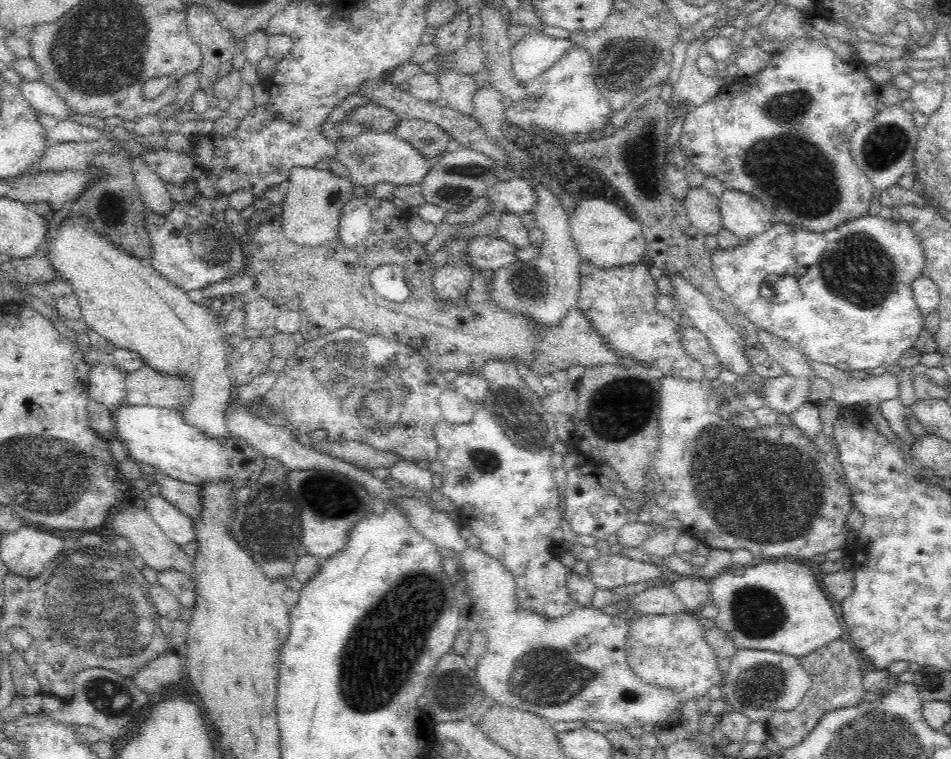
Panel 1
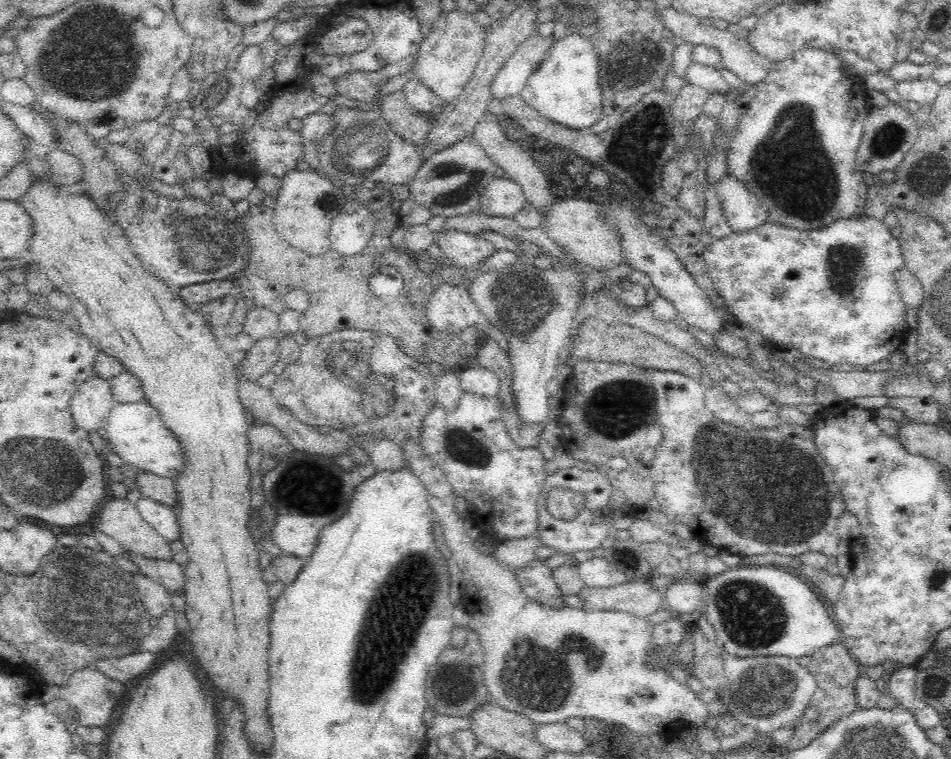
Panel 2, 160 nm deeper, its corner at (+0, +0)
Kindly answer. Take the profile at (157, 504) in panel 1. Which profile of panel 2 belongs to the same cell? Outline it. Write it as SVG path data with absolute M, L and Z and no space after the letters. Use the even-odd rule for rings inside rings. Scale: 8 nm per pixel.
M145 496L140 497L135 502L138 513L162 538L167 541L180 539L176 515L172 511L172 506L168 506Z

